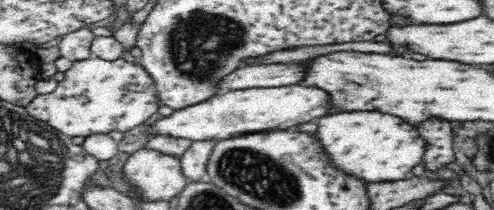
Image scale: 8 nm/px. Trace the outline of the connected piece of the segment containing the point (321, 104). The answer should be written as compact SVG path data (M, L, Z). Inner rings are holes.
M304 84L280 87L249 87L226 90L198 105L182 110L175 110L169 117L164 117L152 125L149 130L153 135L172 135L191 141L218 141L230 139L247 133L266 132L278 129L294 129L303 123L320 119L333 113L332 96L321 86Z

